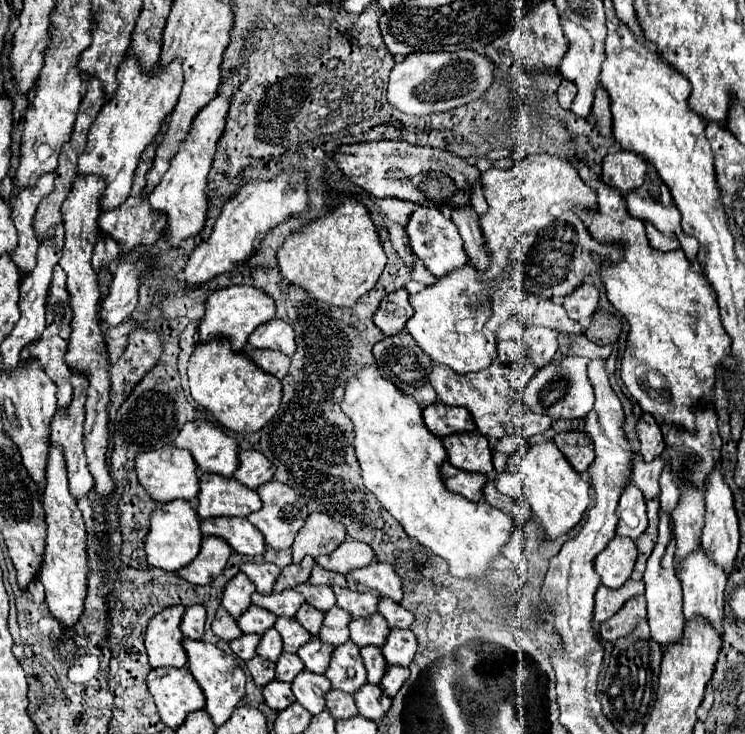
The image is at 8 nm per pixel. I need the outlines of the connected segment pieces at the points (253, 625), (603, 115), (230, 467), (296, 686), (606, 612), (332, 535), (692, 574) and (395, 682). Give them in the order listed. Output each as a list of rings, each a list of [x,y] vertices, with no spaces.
[[[251,604],[249,608],[247,608],[247,612],[237,620],[239,622],[239,626],[241,626],[241,630],[243,632],[247,632],[247,634],[263,634],[265,630],[269,630],[273,624],[275,624],[275,614],[271,614],[269,610],[263,610],[263,608],[259,608],[259,606],[255,606],[255,604]]]
[[[599,88],[595,92],[593,116],[595,116],[595,124],[597,124],[599,132],[603,136],[609,136],[611,134],[611,102],[609,102],[609,94],[605,88]]]
[[[193,420],[183,426],[173,442],[177,448],[187,448],[201,472],[233,476],[237,470],[239,446],[217,424],[209,420]]]
[[[303,670],[293,680],[293,694],[297,702],[311,714],[319,714],[325,708],[325,694],[329,690],[331,690],[331,682],[325,678],[325,674]]]
[[[629,580],[625,582],[625,586],[611,590],[607,586],[599,586],[597,594],[595,594],[595,614],[593,614],[593,622],[605,622],[607,618],[611,618],[629,598],[643,594],[643,582],[635,582]]]
[[[313,512],[309,514],[303,530],[295,536],[295,542],[291,546],[293,562],[299,564],[307,554],[313,558],[331,554],[345,540],[345,536],[347,532],[343,524],[335,522],[325,512]]]
[[[697,548],[687,558],[683,558],[681,562],[675,564],[675,572],[677,572],[677,578],[683,586],[685,618],[701,616],[707,622],[711,622],[717,630],[721,630],[723,628],[723,590],[725,590],[725,582],[727,582],[727,574],[721,570],[721,566],[713,564],[707,558],[703,548]]]
[[[389,666],[387,668],[387,674],[383,676],[381,680],[381,690],[385,694],[389,694],[391,698],[399,692],[399,688],[403,686],[403,682],[409,678],[409,668],[403,668],[403,666]]]

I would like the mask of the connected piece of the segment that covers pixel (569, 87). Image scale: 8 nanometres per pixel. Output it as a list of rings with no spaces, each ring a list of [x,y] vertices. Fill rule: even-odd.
[[[561,80],[559,90],[557,90],[557,96],[559,96],[559,104],[561,104],[561,108],[563,108],[563,110],[569,110],[569,106],[571,106],[571,102],[573,102],[575,94],[577,94],[577,90],[575,90],[573,82]]]

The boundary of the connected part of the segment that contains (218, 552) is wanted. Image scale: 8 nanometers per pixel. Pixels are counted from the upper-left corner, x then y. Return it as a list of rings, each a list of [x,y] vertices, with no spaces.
[[[205,536],[199,556],[191,564],[181,568],[179,576],[191,584],[205,586],[205,584],[213,582],[225,570],[225,564],[227,564],[231,552],[233,552],[231,546],[223,538]]]

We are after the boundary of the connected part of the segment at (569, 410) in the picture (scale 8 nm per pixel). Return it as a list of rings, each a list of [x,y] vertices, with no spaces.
[[[569,356],[563,358],[561,362],[547,364],[545,368],[541,368],[523,392],[523,400],[529,406],[529,410],[533,410],[535,414],[547,414],[553,420],[559,418],[575,420],[587,416],[593,408],[593,386],[587,378],[587,364],[589,358]]]

